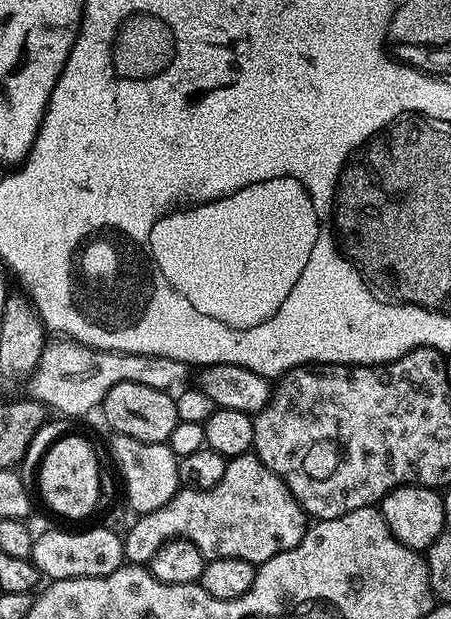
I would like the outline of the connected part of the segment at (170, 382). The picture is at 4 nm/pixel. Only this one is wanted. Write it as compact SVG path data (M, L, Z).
M75 341L49 342L45 346L40 363L30 376L31 398L45 408L53 407L64 415L88 415L104 402L106 393L122 381L134 381L138 385L150 385L150 389L162 389L176 393L189 382L189 364L174 361L174 357L139 355L125 351L100 351Z

